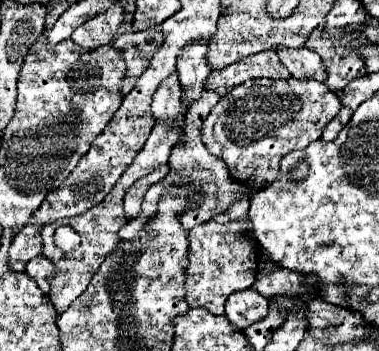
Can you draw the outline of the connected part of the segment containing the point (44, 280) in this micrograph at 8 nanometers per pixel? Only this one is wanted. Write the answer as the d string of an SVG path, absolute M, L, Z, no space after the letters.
M44 255L34 257L28 265L26 265L26 273L38 283L38 287L42 289L42 293L48 297L50 295L50 281L56 275L56 267L50 259L46 259Z

